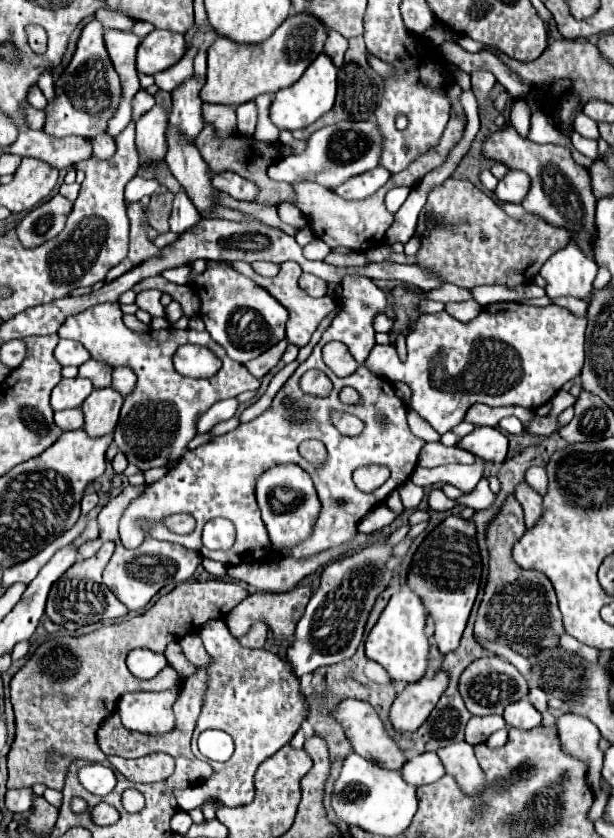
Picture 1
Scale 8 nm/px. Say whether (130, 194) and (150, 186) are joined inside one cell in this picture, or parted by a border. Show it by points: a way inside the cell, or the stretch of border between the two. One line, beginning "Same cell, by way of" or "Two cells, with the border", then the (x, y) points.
Same cell, by way of (140, 190)

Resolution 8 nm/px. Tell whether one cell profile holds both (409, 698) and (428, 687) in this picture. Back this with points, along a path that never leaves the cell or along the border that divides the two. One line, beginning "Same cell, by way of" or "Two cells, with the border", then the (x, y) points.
Same cell, by way of (409, 694)

